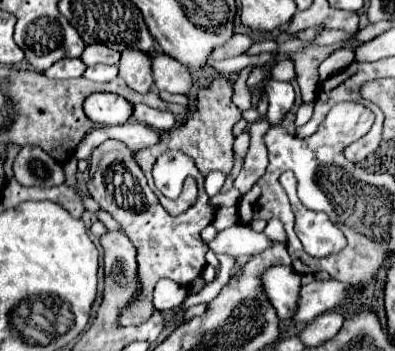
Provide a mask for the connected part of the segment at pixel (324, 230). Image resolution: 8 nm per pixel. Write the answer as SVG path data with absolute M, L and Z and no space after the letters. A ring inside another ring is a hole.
M283 172L279 182L285 190L295 214L295 232L311 256L329 256L345 246L345 236L333 222L329 222L325 212L309 210L301 204L297 195L297 180L294 173Z

